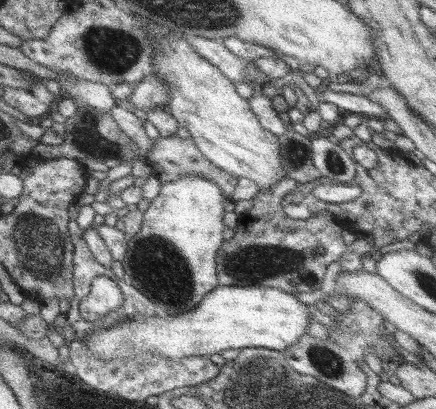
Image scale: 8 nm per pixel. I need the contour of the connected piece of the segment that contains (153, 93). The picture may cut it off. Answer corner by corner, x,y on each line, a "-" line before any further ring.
156,72
133,86
128,101
139,110
151,111
165,106
168,101
168,88

